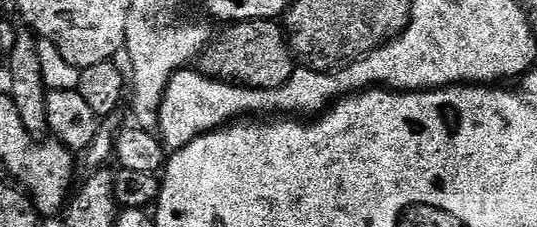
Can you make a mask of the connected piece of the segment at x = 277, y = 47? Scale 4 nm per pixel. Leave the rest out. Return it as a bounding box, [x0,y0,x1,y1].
[199,21,295,90]

